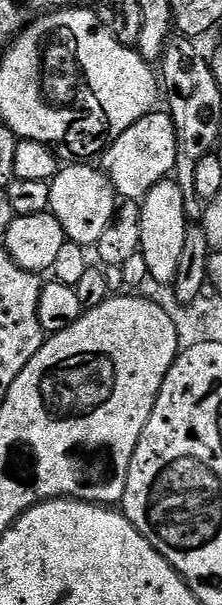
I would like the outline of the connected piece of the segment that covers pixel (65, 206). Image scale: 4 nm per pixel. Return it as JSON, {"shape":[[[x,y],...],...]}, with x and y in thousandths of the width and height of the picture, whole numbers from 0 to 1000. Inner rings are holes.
{"shape":[[[302,271],[230,296],[225,352],[275,364],[275,377],[293,377],[306,402],[342,400],[356,407],[428,410],[473,377],[514,364],[527,322],[509,304],[428,271]]]}

